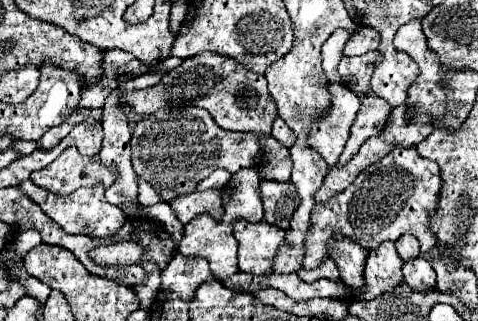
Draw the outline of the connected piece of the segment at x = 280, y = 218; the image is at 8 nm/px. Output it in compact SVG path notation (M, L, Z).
M264 179L260 183L260 197L264 203L264 219L280 229L288 229L288 221L296 211L296 203L300 203L296 187L290 181L278 183Z

